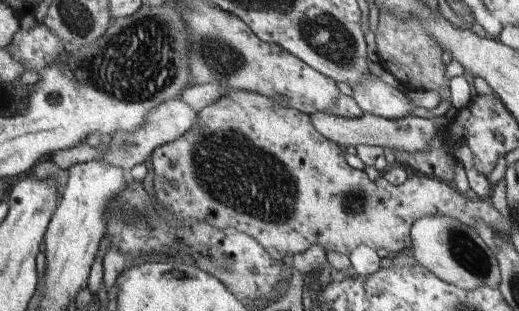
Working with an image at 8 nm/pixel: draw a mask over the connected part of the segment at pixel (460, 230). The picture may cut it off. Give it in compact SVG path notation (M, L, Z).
M433 215L415 221L411 227L409 254L438 279L463 291L473 291L477 287L499 289L501 273L493 251L474 229L459 220Z

